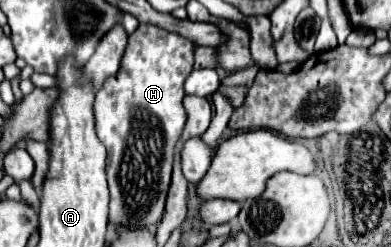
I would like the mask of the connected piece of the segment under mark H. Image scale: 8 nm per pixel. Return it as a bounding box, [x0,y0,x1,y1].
[95,25,195,227]

